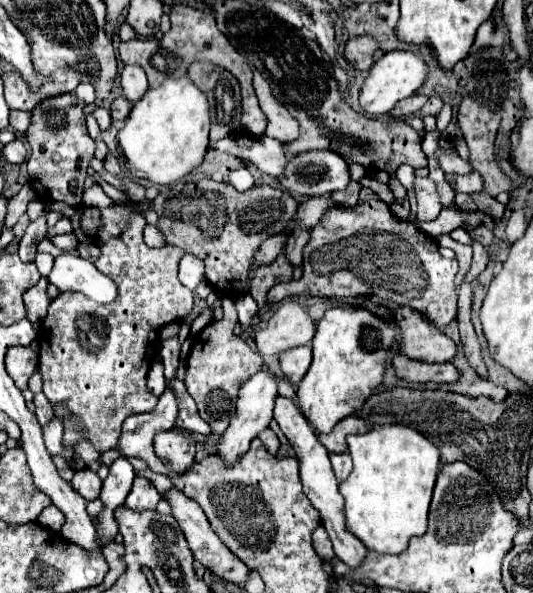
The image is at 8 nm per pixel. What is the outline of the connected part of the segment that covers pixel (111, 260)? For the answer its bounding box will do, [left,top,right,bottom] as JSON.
[39,153,193,453]

